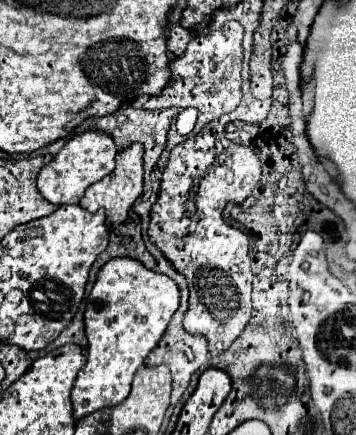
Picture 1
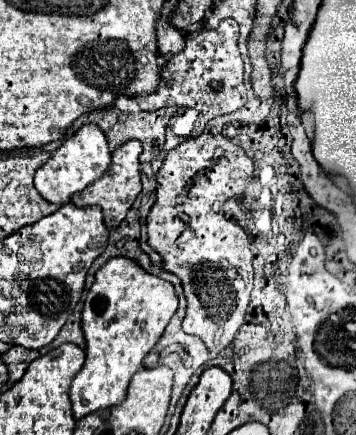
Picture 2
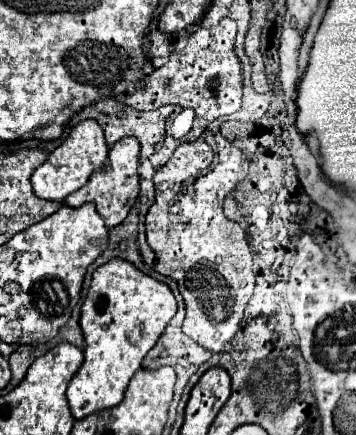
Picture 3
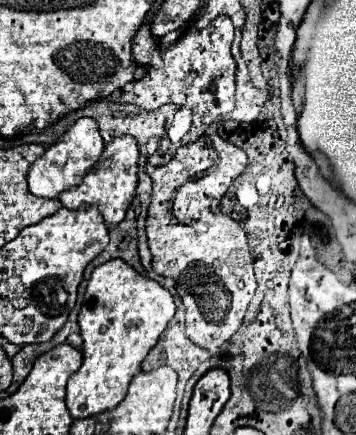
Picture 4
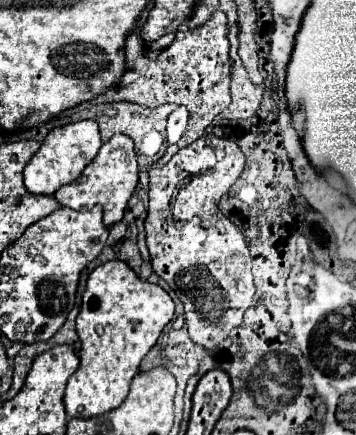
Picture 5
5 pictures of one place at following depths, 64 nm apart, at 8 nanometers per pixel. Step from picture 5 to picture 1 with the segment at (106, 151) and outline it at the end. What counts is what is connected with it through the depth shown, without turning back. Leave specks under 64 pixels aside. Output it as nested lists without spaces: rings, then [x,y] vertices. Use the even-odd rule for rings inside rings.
[[[134,142],[126,150],[118,152],[116,154],[116,168],[114,168],[114,172],[110,172],[108,176],[104,176],[100,182],[92,184],[84,192],[84,196],[80,200],[80,206],[86,208],[86,210],[90,210],[90,212],[96,212],[98,208],[104,208],[106,210],[106,226],[108,228],[120,226],[126,220],[130,206],[142,194],[142,176],[144,176],[142,156],[144,156],[144,148],[142,148],[140,142]]]

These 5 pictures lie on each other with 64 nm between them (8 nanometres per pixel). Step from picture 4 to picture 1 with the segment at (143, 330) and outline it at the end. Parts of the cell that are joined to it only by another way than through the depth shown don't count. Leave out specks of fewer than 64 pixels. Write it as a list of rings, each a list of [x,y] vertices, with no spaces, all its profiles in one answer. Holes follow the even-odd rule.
[[[132,258],[108,260],[86,300],[84,326],[88,356],[72,388],[74,418],[84,418],[106,406],[120,404],[130,394],[130,382],[144,358],[160,342],[172,314],[178,310],[178,286],[172,278],[148,270]]]

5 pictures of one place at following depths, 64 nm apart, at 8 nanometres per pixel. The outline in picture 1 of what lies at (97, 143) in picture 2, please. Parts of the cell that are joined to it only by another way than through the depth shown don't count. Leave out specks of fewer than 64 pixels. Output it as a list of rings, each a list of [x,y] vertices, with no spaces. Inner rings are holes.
[[[88,130],[64,144],[64,148],[38,172],[38,192],[52,204],[78,204],[80,198],[84,196],[86,188],[104,176],[108,176],[114,170],[114,156],[116,156],[116,146],[112,138],[104,132],[98,130]]]

